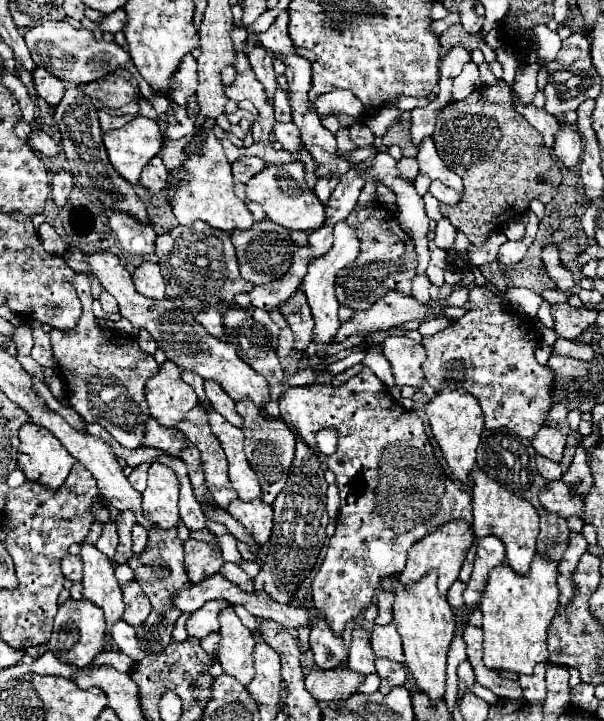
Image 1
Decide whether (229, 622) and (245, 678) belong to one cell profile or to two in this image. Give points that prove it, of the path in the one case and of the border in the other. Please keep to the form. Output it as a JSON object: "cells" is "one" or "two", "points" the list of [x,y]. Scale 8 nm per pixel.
{"cells":"one","points":[[235,650]]}

